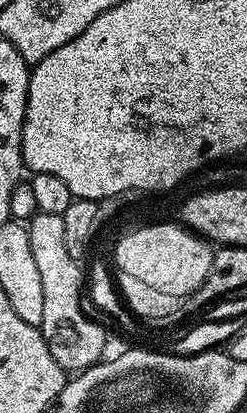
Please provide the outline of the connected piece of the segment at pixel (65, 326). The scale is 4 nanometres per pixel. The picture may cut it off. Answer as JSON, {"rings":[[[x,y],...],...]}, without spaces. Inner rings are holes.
{"rings":[[[53,212],[38,213],[26,223],[29,244],[33,244],[33,261],[41,275],[41,289],[45,299],[45,316],[41,316],[41,329],[49,344],[49,352],[64,372],[78,372],[95,365],[104,357],[107,334],[95,322],[87,319],[82,310],[83,302],[79,293],[85,290],[85,270],[80,263],[69,256],[65,248],[65,220],[63,215]]]}

